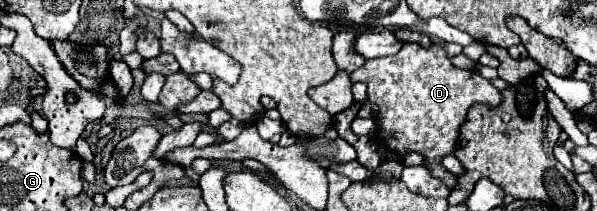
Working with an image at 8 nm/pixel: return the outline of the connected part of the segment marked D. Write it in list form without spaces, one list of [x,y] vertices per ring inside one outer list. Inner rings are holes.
[[[404,43],[402,49],[396,55],[390,57],[378,57],[378,59],[368,59],[364,61],[362,67],[350,73],[352,83],[366,83],[368,93],[370,93],[370,103],[378,105],[376,113],[376,123],[378,123],[378,141],[394,155],[400,159],[408,153],[418,153],[424,157],[424,167],[440,179],[450,191],[456,189],[458,177],[450,173],[442,165],[442,157],[452,155],[458,147],[458,137],[460,137],[460,127],[466,119],[468,109],[474,103],[482,103],[488,107],[498,107],[502,103],[502,93],[486,79],[482,79],[478,73],[470,69],[458,69],[450,63],[446,57],[442,45],[432,45],[430,49],[422,49],[416,43]]]

